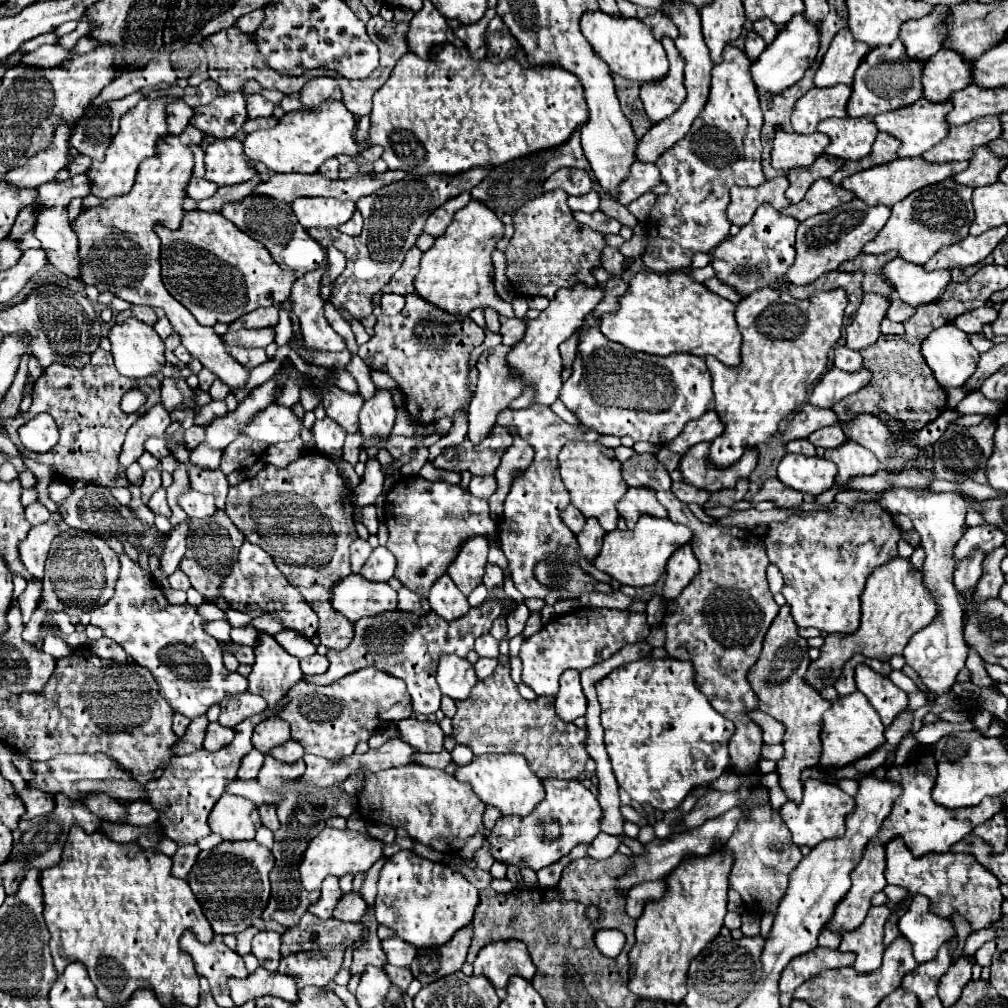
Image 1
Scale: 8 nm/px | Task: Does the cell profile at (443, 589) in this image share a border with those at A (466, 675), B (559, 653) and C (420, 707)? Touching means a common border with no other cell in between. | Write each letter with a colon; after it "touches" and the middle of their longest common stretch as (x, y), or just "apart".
A: apart
B: apart
C: touches (450, 619)

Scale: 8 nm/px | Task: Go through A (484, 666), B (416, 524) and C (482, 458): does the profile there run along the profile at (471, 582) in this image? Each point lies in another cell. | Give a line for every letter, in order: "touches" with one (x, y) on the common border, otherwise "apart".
A: apart
B: touches (461, 543)
C: apart

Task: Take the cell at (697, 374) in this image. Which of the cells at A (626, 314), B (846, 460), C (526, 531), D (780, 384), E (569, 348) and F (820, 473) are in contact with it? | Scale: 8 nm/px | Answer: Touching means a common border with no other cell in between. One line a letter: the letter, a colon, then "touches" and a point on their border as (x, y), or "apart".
A: touches (644, 351)
B: apart
C: touches (592, 428)
D: touches (710, 376)
E: touches (576, 348)
F: apart

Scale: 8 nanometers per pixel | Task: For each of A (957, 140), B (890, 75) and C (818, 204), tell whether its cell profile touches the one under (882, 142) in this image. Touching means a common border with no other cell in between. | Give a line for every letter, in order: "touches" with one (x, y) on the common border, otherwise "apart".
A: apart
B: apart
C: touches (833, 182)

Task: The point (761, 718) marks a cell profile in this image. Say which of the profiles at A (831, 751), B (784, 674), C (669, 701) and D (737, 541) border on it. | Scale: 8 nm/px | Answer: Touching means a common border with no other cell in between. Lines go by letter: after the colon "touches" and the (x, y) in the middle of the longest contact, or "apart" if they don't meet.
A: apart
B: touches (775, 719)
C: apart
D: touches (756, 723)

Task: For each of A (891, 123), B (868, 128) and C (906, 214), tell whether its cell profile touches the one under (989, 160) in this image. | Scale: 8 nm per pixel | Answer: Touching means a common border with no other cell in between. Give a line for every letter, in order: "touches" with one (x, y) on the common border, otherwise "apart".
A: apart
B: apart
C: touches (961, 183)

